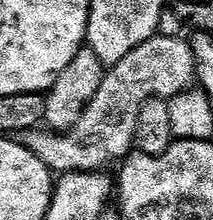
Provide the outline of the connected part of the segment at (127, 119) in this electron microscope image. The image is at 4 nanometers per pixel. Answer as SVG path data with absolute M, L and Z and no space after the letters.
M156 34L149 41L137 45L133 53L125 53L117 65L113 65L104 74L101 81L101 89L93 93L93 101L81 113L77 125L70 127L68 131L56 133L50 129L36 129L33 131L20 131L17 141L25 149L29 149L53 173L66 173L68 171L101 171L110 168L110 163L118 164L132 154L135 146L135 134L137 133L137 117L141 117L141 105L150 99L170 100L182 91L192 90L196 86L195 58L190 42L186 38L173 39Z

